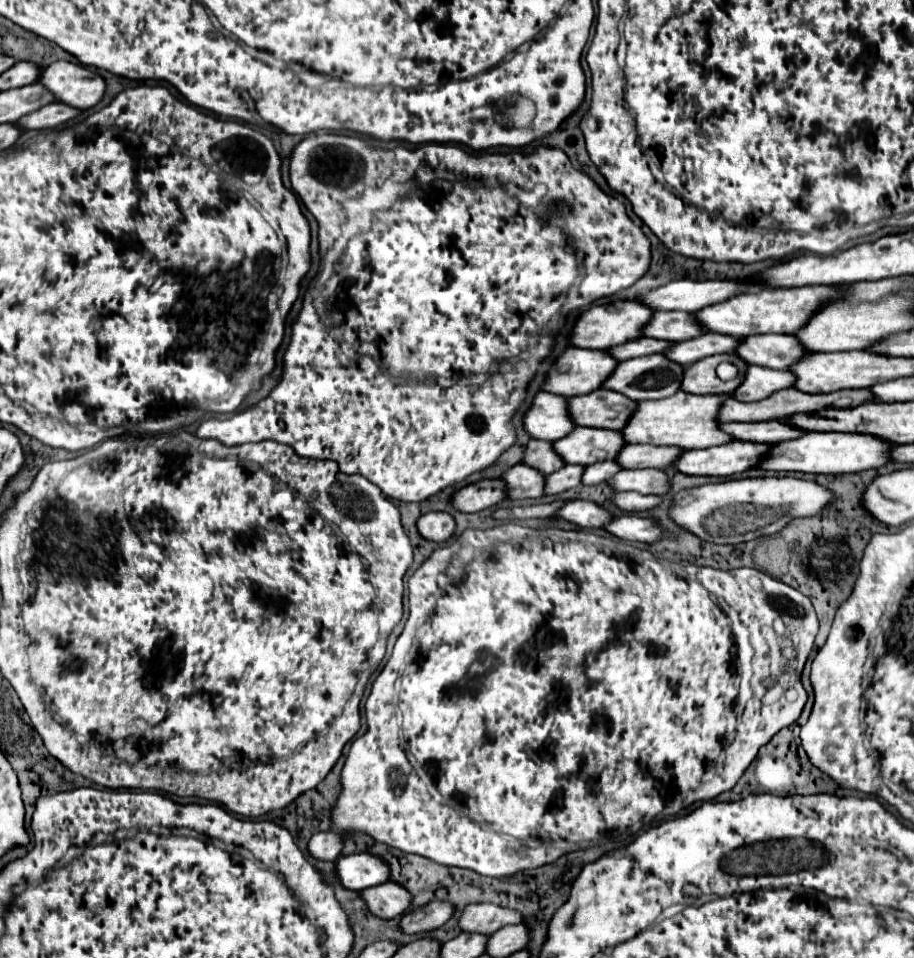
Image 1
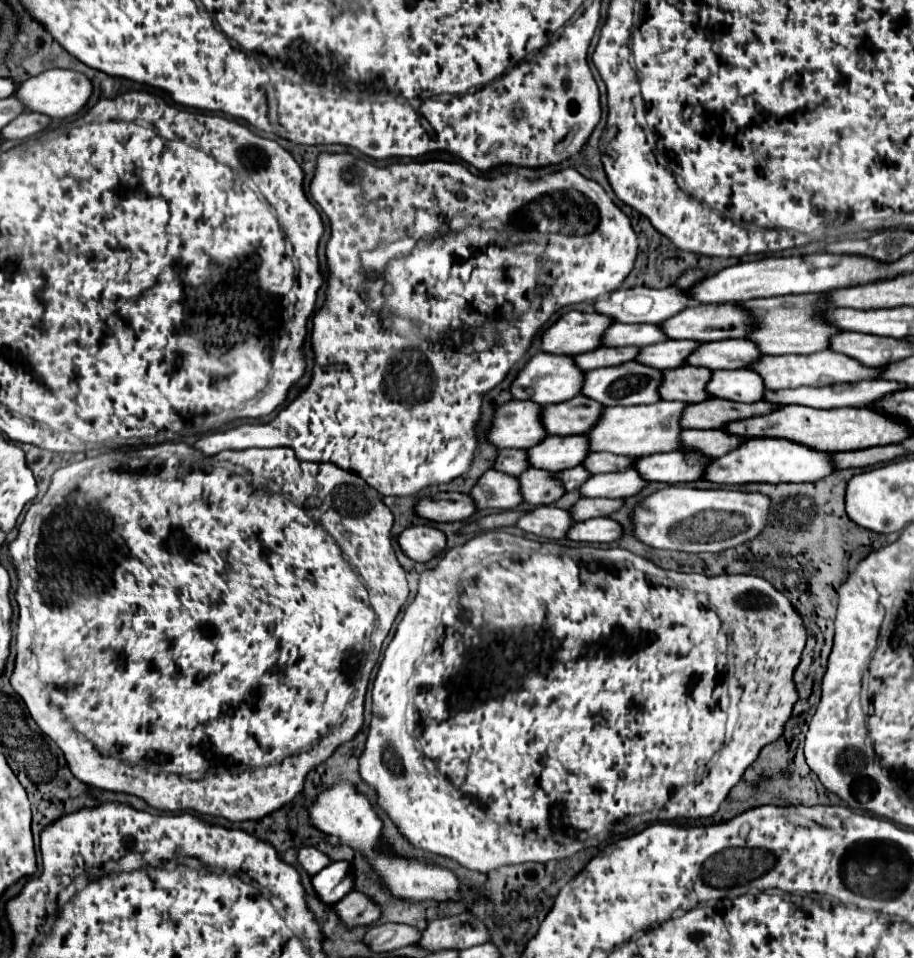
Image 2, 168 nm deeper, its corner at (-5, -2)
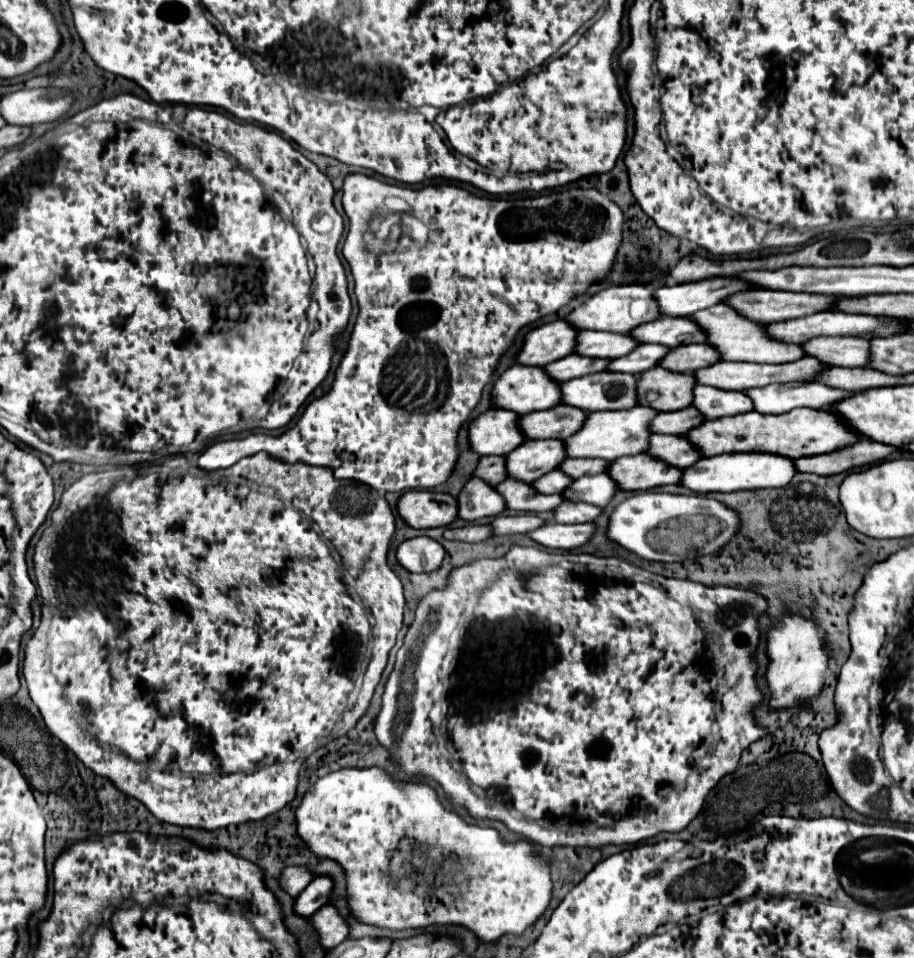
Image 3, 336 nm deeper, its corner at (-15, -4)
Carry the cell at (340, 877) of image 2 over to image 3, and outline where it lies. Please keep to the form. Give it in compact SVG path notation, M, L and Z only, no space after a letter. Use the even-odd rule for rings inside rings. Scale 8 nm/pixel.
M316 877L310 881L310 885L296 897L294 901L294 913L300 917L310 917L326 905L326 899L332 891L332 879L330 877Z

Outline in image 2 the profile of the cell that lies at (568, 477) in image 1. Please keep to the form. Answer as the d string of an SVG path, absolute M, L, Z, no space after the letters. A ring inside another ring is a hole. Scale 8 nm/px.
M530 469L526 475L518 477L524 501L530 505L552 505L564 495L564 485L556 477L556 473L550 473L546 469Z

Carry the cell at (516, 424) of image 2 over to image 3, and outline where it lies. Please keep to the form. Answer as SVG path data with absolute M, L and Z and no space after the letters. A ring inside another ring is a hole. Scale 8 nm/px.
M490 409L478 415L468 427L470 449L478 455L506 455L524 441L518 429L518 415L504 409Z

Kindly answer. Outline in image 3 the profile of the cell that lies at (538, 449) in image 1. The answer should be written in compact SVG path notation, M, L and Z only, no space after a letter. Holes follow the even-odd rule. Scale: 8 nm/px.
M496 455L480 457L472 477L478 477L478 479L486 481L488 485L496 487L500 481L506 479L506 459L504 457L496 457Z

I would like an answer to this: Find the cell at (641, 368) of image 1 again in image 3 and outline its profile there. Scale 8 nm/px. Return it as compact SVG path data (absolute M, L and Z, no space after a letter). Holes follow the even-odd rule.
M592 373L560 385L562 403L582 411L630 409L636 405L636 375L630 373Z

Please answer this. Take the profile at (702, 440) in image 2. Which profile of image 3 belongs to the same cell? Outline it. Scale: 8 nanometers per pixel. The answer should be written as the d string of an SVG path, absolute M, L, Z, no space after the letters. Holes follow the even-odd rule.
M652 435L648 439L646 455L680 469L694 465L700 459L700 453L696 451L696 447L680 435Z

